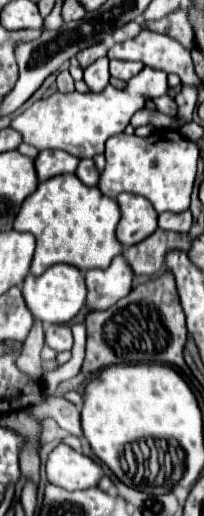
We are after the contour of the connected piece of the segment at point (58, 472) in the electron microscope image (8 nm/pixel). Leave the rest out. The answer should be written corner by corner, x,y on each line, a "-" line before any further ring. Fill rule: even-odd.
59,443
49,453
45,473
51,485
57,485
69,491
97,487
99,479
103,477
101,467
93,459
73,451
65,443

